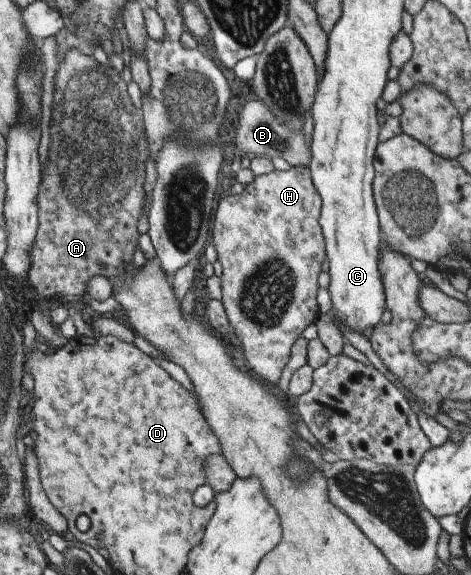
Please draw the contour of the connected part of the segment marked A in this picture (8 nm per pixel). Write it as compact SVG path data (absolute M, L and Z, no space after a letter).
M77 48L67 50L58 64L49 123L52 143L37 198L38 228L27 280L41 296L54 302L58 294L75 296L81 302L93 276L114 280L123 276L125 266L133 262L141 236L137 224L146 208L143 186L149 148L141 110L133 104L119 72Z

